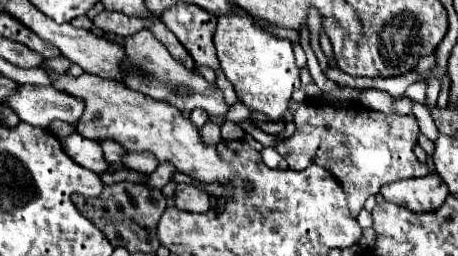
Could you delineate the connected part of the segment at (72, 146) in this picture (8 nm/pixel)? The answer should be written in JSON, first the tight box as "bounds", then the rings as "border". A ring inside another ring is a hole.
{"bounds":[62,133,108,173],"border":[[[72,133],[62,141],[62,147],[72,161],[76,161],[78,165],[94,173],[104,173],[108,169],[104,155],[102,155],[102,147],[94,139],[84,139],[82,135]]]}

